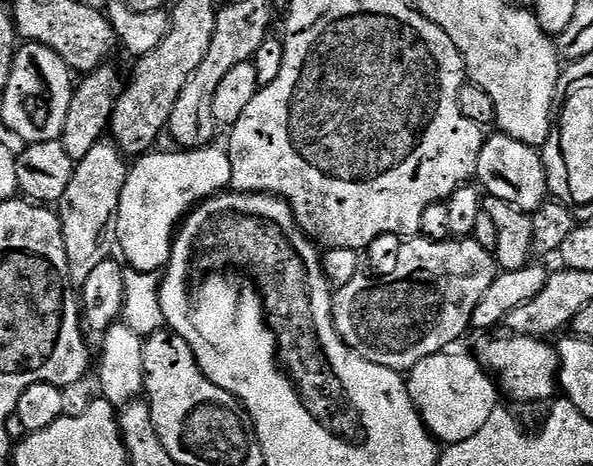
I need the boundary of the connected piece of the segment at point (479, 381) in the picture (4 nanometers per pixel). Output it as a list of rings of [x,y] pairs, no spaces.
[[[444,352],[434,354],[425,360],[421,360],[409,372],[406,379],[407,390],[411,393],[411,399],[419,414],[423,418],[424,424],[432,435],[440,443],[458,444],[469,440],[469,436],[473,436],[481,428],[485,428],[487,418],[497,409],[498,398],[501,398],[500,391],[497,389],[497,383],[474,357],[466,358],[463,354],[451,354],[455,352]]]

